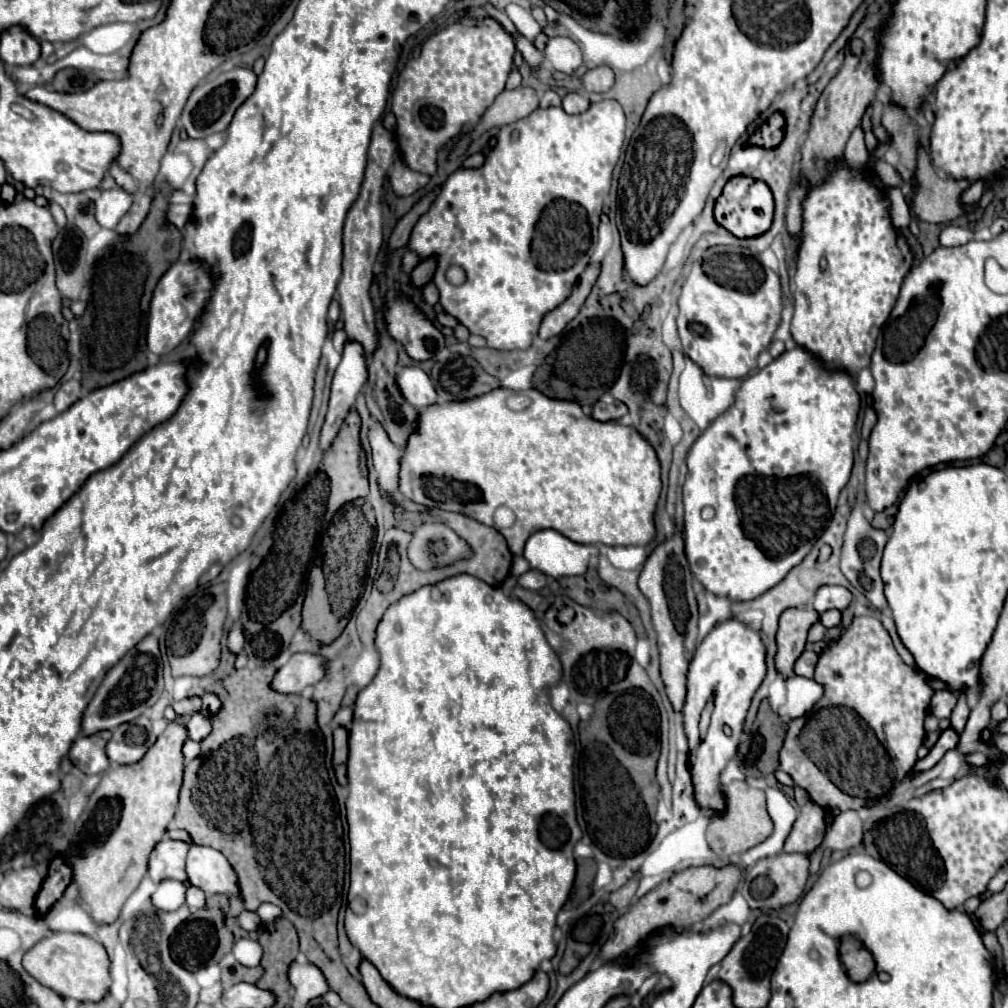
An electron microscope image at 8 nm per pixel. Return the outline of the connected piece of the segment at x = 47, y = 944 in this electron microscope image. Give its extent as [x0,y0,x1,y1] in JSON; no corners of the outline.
[22,933,110,1001]

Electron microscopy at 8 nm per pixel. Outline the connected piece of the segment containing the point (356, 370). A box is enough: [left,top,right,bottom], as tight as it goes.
[320,341,368,451]

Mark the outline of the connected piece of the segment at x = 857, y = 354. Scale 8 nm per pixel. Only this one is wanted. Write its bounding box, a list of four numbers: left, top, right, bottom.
[790,163,912,377]

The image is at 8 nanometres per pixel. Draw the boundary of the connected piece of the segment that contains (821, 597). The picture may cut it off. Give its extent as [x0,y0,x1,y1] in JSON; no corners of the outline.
[814,585,852,615]

